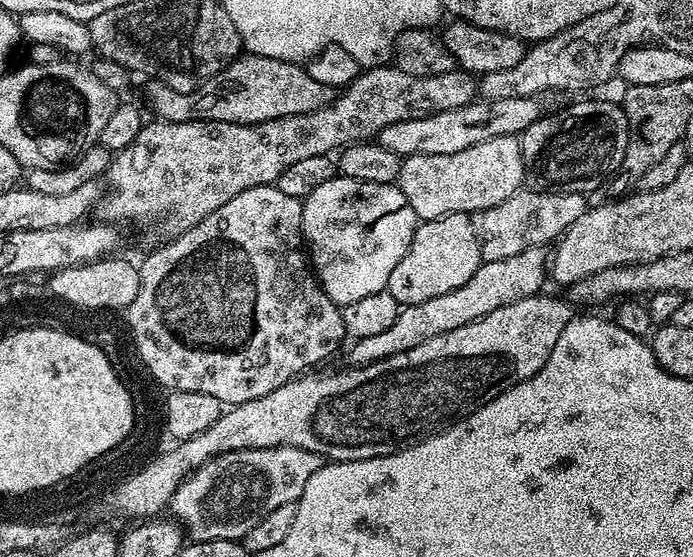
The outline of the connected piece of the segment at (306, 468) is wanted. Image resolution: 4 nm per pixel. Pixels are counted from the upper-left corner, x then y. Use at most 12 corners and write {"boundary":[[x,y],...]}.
{"boundary":[[294,446],[227,452],[180,483],[193,541],[243,541],[321,463]]}

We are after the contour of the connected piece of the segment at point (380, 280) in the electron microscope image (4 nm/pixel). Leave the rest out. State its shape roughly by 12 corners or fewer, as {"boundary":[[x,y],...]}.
{"boundary":[[337,174],[302,203],[321,290],[385,291],[418,218],[396,184]]}

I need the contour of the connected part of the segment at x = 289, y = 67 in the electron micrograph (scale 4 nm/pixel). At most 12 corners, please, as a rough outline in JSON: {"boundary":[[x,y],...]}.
{"boundary":[[241,55],[190,92],[154,78],[163,123],[261,124],[334,90],[295,61]]}

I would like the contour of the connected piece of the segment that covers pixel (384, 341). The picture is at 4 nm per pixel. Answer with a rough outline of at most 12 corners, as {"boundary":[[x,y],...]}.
{"boundary":[[544,248],[482,262],[470,282],[403,305],[347,363],[402,354],[543,289]]}

